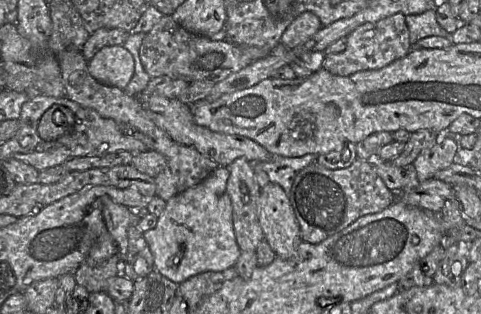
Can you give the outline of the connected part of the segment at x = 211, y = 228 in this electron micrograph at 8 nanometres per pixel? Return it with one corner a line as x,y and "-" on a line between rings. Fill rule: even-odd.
219,166
205,180
166,201
156,227
143,232
154,257
154,268
180,284
206,271
235,267
241,249
233,226
232,203
227,192
228,166

